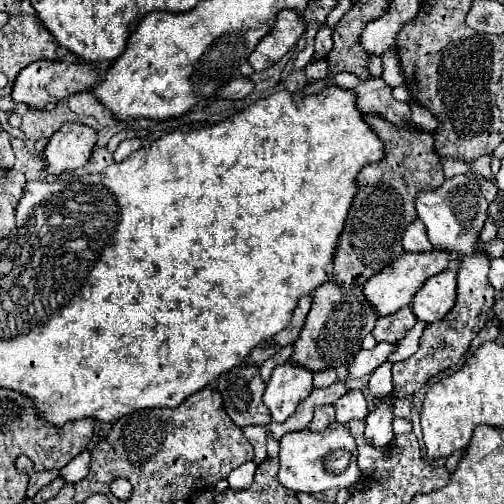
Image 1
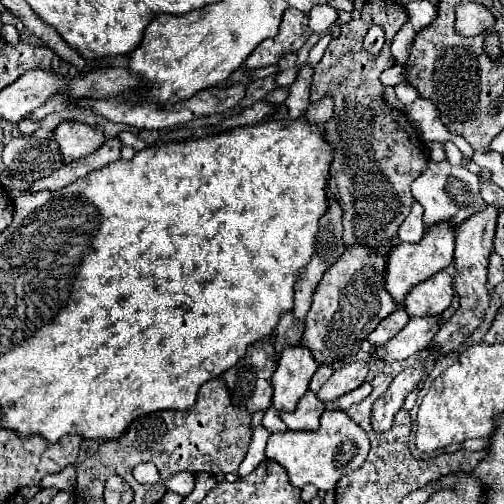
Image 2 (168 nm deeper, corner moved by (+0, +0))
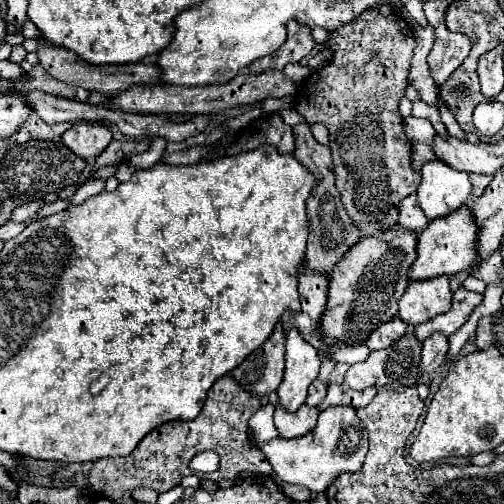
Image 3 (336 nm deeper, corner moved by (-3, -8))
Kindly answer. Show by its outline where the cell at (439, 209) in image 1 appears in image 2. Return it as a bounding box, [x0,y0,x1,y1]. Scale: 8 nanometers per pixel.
[411,162,485,228]

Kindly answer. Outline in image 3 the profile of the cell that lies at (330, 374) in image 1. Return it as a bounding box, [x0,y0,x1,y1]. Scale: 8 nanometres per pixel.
[306,380,326,406]

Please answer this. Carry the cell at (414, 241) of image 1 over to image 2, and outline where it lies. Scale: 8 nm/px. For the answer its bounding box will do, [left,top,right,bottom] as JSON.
[399,202,425,244]

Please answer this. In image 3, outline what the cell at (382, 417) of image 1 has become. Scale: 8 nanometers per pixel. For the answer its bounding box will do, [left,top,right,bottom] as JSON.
[420,332,448,374]

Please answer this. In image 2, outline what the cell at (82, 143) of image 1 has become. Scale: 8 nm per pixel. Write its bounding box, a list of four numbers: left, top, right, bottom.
[55,122,105,162]

